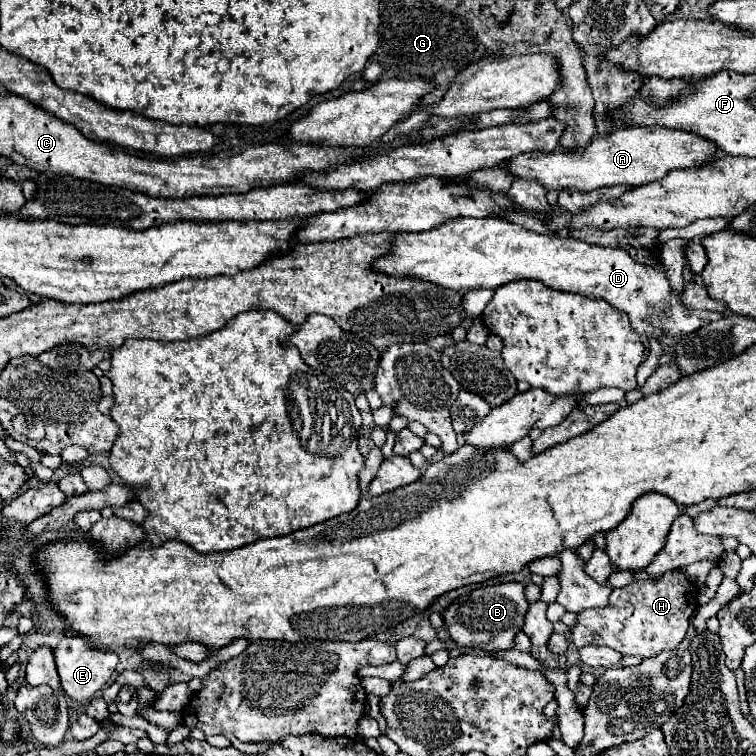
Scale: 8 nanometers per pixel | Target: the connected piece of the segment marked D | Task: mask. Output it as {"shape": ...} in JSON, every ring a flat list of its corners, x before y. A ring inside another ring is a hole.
{"shape":[[451,218,443,222,439,228,431,228,427,232,399,232,397,238,391,244,391,250,385,256,379,256,373,260,371,268,375,272,381,272,385,276,395,276,395,278,417,278,423,282,431,282,437,286,443,286,453,292,467,294,469,290,479,290,479,288,497,288,505,282,513,282,519,278,535,278,541,280,543,284,555,288,555,290,567,290,567,292,577,292,593,298,603,298,609,304,613,304,617,310,623,310,629,314,629,320,633,328,639,334,647,336,661,336,661,330,671,334,671,332,693,332,701,324,715,322,721,318,717,312,705,312,705,310,689,310,685,308,679,300,671,302,671,288,665,278,663,266,643,266,637,264,627,252,619,248,601,248,593,246,587,242,579,242,573,238,549,238,541,236,537,232,531,232,527,228,521,228,517,224,511,224,501,218]]}

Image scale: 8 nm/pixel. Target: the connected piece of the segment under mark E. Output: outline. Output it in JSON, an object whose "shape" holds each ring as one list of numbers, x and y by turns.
{"shape":[[65,636,57,648,53,650,55,656,55,664,57,664,57,672,61,678,61,686,65,690,67,696,71,696,77,702,85,702,91,700,99,690,103,690,103,686,107,684,107,680,111,678,115,666,117,666,117,654,113,650,101,650,101,648,89,648,87,640,83,640,81,636]]}

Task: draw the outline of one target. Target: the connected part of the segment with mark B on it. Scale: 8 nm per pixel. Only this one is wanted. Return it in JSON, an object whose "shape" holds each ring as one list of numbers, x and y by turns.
{"shape":[[503,582,495,586,475,588,463,594,461,598,457,598,455,602,451,602,443,612,449,640,457,648,469,648,469,650,485,650,485,652,511,650,513,638,523,628,525,612,529,608,529,602,525,600,523,590,525,590,525,584]]}

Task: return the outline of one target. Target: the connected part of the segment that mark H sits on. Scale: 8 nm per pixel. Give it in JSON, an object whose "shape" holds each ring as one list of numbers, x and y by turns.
{"shape":[[643,570,633,572,635,580,623,588,615,588,605,608,593,608,577,614,577,624,569,628,571,642,577,648,595,644,607,646,623,656,651,658,663,650,675,650,685,638,689,620,697,610,697,584,687,580,685,572,671,570,661,578,649,578]]}

